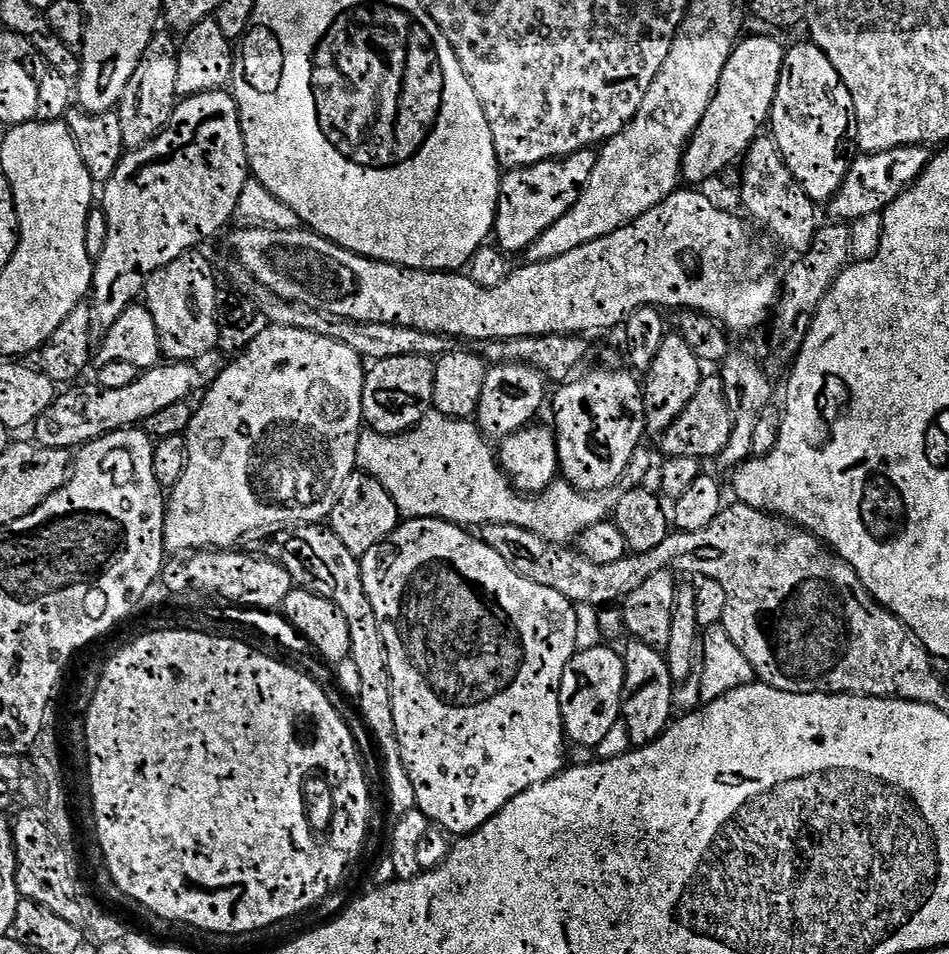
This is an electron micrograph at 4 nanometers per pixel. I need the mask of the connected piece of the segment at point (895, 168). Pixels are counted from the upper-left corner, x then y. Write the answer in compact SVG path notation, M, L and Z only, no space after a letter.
M919 144L857 155L851 161L842 186L836 195L827 201L827 219L832 222L851 222L866 214L883 213L884 209L889 208L907 188L915 184L917 178L924 173L929 159L929 149Z

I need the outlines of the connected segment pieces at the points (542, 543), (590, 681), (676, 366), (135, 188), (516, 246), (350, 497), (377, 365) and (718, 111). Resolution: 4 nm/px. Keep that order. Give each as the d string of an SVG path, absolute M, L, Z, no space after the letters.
M485 524L479 529L478 535L480 539L486 542L486 546L490 546L490 550L498 550L498 554L502 554L502 558L506 558L506 562L510 562L510 566L514 570L518 570L518 574L522 574L522 578L530 578L530 582L538 582L538 586L550 586L550 590L558 590L558 594L562 594L575 605L619 605L627 596L634 594L634 590L638 590L638 586L642 586L642 582L646 582L646 578L650 578L659 572L667 572L670 566L673 569L679 570L680 558L684 560L684 556L688 556L686 552L694 552L696 548L706 546L706 534L704 534L704 530L698 530L697 532L681 532L676 530L664 539L662 546L654 546L654 550L632 552L631 554L626 554L618 562L595 564L580 555L575 547L555 544L538 534L534 534L530 530L522 530L518 526L510 526L509 524Z
M601 646L591 648L585 652L577 651L576 655L568 663L568 668L564 672L564 677L560 683L560 709L564 719L564 731L567 739L588 750L594 750L602 738L610 730L610 726L621 723L622 709L624 707L624 657L619 651L615 652L615 647Z
M679 334L665 336L662 346L658 349L658 356L642 380L644 393L644 427L647 435L653 438L663 436L665 430L672 425L686 410L690 398L698 394L698 386L702 379L702 362L696 356L696 351L689 346L687 340Z
M221 90L218 92L203 92L197 96L183 97L177 103L168 125L149 144L143 144L141 148L125 151L124 157L120 160L118 170L114 170L114 174L108 179L108 183L103 185L104 208L102 208L102 214L108 223L108 233L106 234L106 246L99 249L98 259L95 261L92 274L90 300L94 305L95 319L99 323L101 320L104 326L111 326L127 308L131 308L137 303L138 297L144 291L144 287L148 285L148 280L158 269L165 268L167 264L174 262L186 252L199 249L203 240L208 240L215 232L222 231L227 226L228 219L233 219L236 216L236 207L238 206L238 198L242 194L242 186L246 186L249 178L250 169L248 167L248 155L246 154L246 142L242 134L242 126L240 125L240 107L236 105L235 95L231 91Z
M583 148L559 160L547 160L530 165L529 168L513 168L503 173L500 182L500 201L496 207L494 240L501 252L523 253L558 218L562 218L578 202L582 190L594 174L597 153Z
M359 470L353 472L346 482L330 517L332 533L342 538L342 546L346 546L346 550L350 550L350 554L358 558L374 550L374 546L381 544L401 523L402 513L398 510L394 498L390 498L386 486Z
M403 356L375 361L367 369L362 390L365 425L383 436L399 436L422 423L433 411L436 365L427 356Z
M752 36L737 43L726 62L726 70L722 70L722 78L710 106L684 149L682 176L692 183L689 185L704 186L700 184L714 179L736 159L737 163L761 135L763 128L760 127L769 123L774 98L778 94L785 51L785 45L780 45L772 36Z

